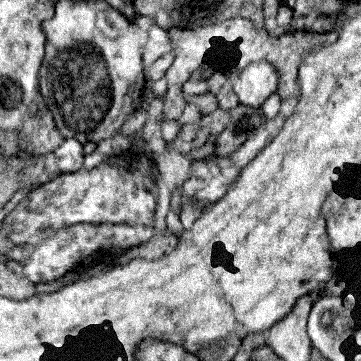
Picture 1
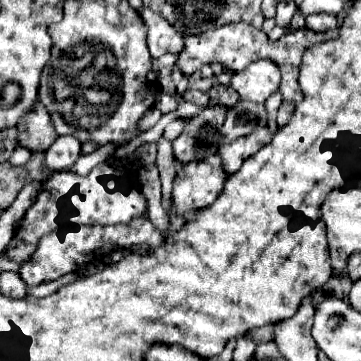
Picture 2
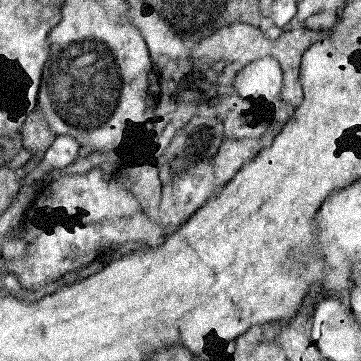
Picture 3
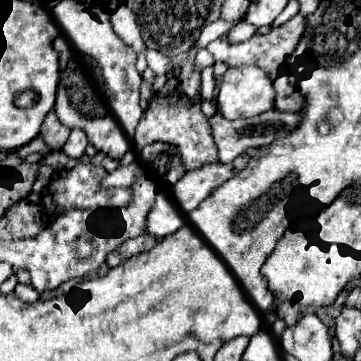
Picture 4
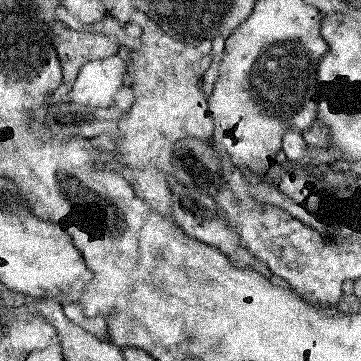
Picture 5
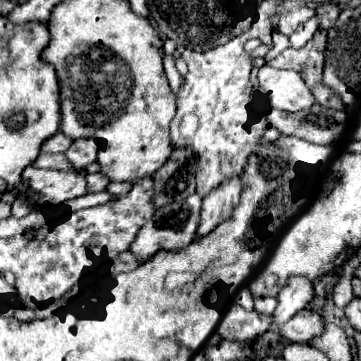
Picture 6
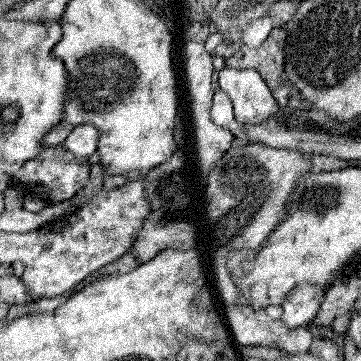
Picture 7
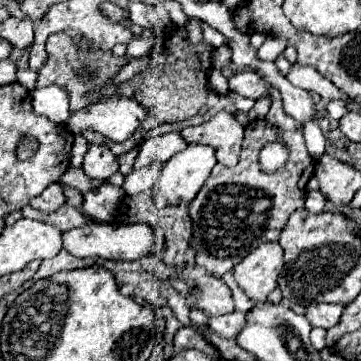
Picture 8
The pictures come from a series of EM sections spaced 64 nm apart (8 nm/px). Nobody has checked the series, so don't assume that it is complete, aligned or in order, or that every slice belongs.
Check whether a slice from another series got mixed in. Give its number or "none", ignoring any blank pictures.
8

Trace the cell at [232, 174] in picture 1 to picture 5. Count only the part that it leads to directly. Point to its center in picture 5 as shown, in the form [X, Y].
[196, 214]

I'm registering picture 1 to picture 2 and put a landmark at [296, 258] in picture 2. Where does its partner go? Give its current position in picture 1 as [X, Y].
[295, 259]

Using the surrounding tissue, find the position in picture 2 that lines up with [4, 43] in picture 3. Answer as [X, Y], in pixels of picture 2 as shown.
[4, 43]

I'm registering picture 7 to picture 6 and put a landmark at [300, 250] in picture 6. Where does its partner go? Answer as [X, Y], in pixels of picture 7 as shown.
[310, 260]

